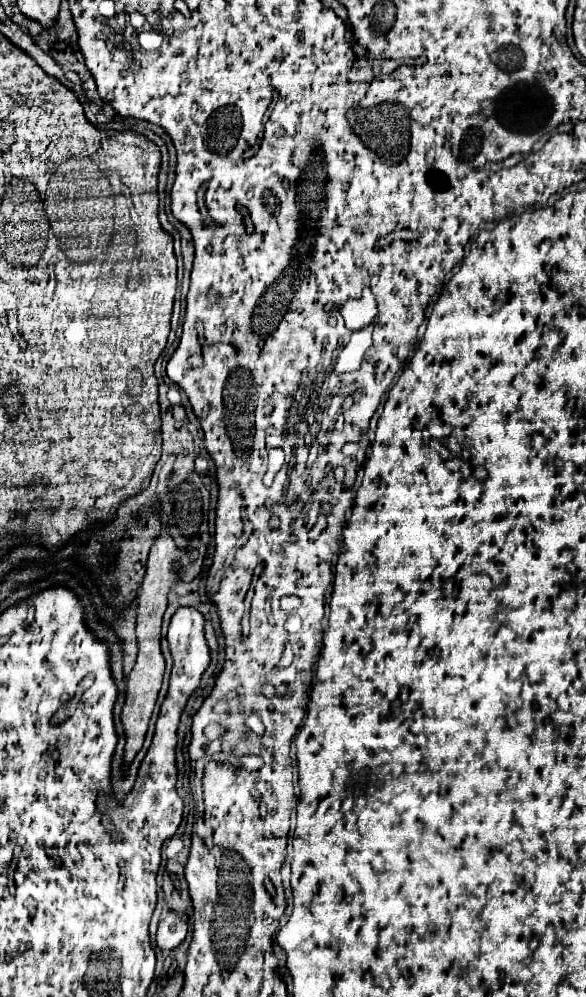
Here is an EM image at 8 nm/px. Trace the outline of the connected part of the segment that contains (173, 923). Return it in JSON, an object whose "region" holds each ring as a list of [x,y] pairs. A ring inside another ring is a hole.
{"region":[[[174,912],[168,914],[168,918],[164,922],[158,924],[158,932],[156,932],[156,944],[160,950],[168,952],[174,950],[184,938],[186,938],[186,922],[180,920]]]}

